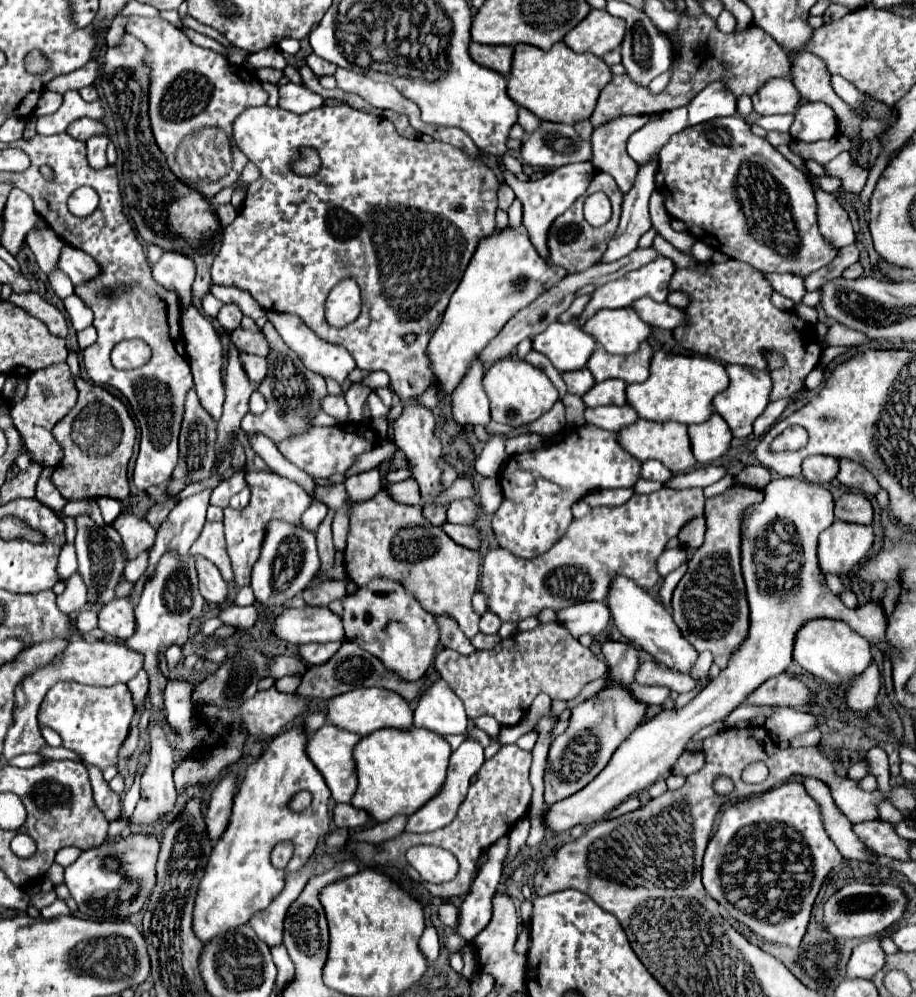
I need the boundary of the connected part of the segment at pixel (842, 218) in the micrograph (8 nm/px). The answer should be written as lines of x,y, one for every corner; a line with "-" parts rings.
812,183
816,203
818,203
818,227
824,239
832,241
836,249
854,243
854,229
846,209
836,201
832,193
822,191
816,183

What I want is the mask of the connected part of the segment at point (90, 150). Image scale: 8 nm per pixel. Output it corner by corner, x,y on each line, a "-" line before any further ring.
95,135
86,142
88,163
92,169
104,169
108,165
106,149
108,139
104,135

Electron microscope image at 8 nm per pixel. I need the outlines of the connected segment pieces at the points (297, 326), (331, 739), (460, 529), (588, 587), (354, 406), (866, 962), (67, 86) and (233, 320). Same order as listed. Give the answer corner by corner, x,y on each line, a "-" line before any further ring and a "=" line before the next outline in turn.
268,311
266,317
272,321
272,325
276,327
276,331
280,333
280,337
286,341
286,345
290,345
290,349
300,357
300,361
310,371
316,371
322,377
332,377
338,383
344,383
346,377
348,377
348,373
356,367
354,357
350,357
350,353
346,353
344,347
322,341
310,327
304,325
304,321
300,317
296,317
296,315
284,315
284,313
276,313
276,311
=
326,723
314,735
310,735
310,739
306,743
306,755
316,765
316,769
322,773
322,777
332,793
332,799
336,803
350,803
350,799
356,791
356,771
354,771
354,761
352,761
352,749
358,741
360,741
358,735
=
450,521
442,523
440,527
442,527
442,531
448,533
458,545
464,545
464,547
468,547
468,549
478,549
480,537
478,537
478,531
476,531
474,527
470,527
470,525
454,525
454,523
450,523
=
662,487
650,495
636,495
626,501
626,505
620,507
594,507
586,517
574,519
568,527
566,535
544,555
534,557
530,561
518,559
514,555
508,555
504,549
494,549
486,555
482,565
482,577
480,577
480,589
490,597
488,609
494,611
502,621
522,621
530,615
538,615
544,607
550,607
554,611
562,607
570,607
584,601
600,601
604,603
608,597
608,589
614,581
614,577
624,575
632,579
642,589
652,589
662,577
656,571
656,559
666,549
666,543
678,535
678,531
694,517
702,515
704,511
704,491
700,487
688,487
688,489
672,489
=
352,385
350,387
350,391
348,391
348,421
354,421
354,423
358,423
358,421
362,421
364,419
364,415
362,415
362,407
364,407
364,403
366,403
366,397
368,397
368,393
370,393
370,389
368,387
362,387
362,385
=
868,939
852,949
850,961
846,965
846,975
870,979
882,967
884,967
884,951
880,949
880,941
=
92,59
86,67
82,67
82,69
78,69
78,71
72,71
72,73
66,73
66,75
60,75
60,77
52,79
52,81
48,83
46,89
64,95
66,91
82,89
82,87
88,87
88,85
94,85
98,77
100,77
100,63
98,63
96,59
=
228,303
228,305
224,305
224,307
220,309
220,313
218,313
218,317
216,317
216,319
220,321
220,325
222,325
226,331
234,331
234,329
240,325
242,311
240,311
240,307
238,307
238,305

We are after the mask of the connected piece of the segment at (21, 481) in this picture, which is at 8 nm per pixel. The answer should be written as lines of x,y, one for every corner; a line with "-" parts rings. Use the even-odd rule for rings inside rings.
32,463
32,467
26,473
20,473
14,479
8,479
8,483
4,485
4,489
8,489
8,501
16,499
16,497
34,497
34,487
36,487
36,479
40,475
40,465

